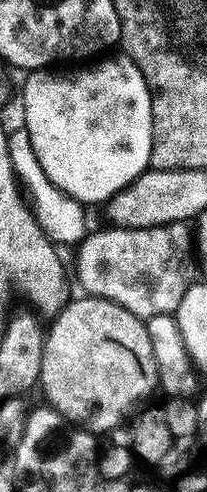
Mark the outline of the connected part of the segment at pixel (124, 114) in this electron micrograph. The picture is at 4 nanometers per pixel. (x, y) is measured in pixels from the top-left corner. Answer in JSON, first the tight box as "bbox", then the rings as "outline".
{"bbox":[22,56,152,204],"outline":[[[123,56],[107,58],[100,60],[105,60],[105,62],[97,61],[92,64],[97,64],[97,66],[92,66],[89,70],[80,70],[77,74],[52,74],[56,72],[48,68],[29,73],[25,77],[28,79],[25,80],[24,91],[22,91],[24,107],[26,108],[24,129],[28,132],[30,144],[46,172],[49,183],[55,186],[58,191],[64,191],[67,197],[74,198],[81,204],[89,204],[88,202],[107,203],[113,194],[123,190],[125,186],[129,186],[138,175],[143,174],[150,166],[150,152],[152,151],[152,91],[148,89],[148,82],[142,76],[140,69],[129,58]]]}

